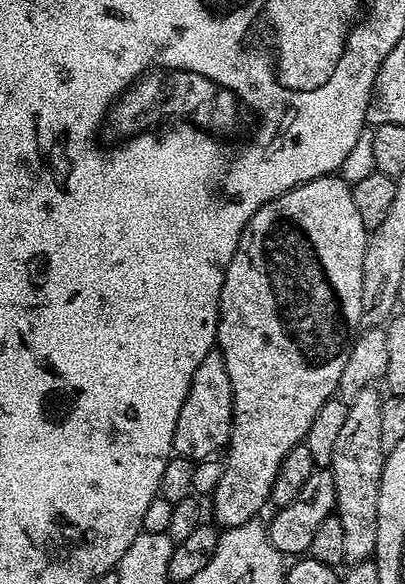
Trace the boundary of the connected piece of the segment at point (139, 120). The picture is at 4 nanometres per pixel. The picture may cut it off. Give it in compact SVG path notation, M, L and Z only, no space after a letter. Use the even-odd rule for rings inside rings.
M150 70L127 82L127 91L117 97L116 104L109 109L107 124L121 138L128 138L174 118L184 118L213 134L225 134L221 132L229 132L251 120L245 103L235 94L235 90L231 90L231 86L211 82L211 78L205 74L180 70Z

